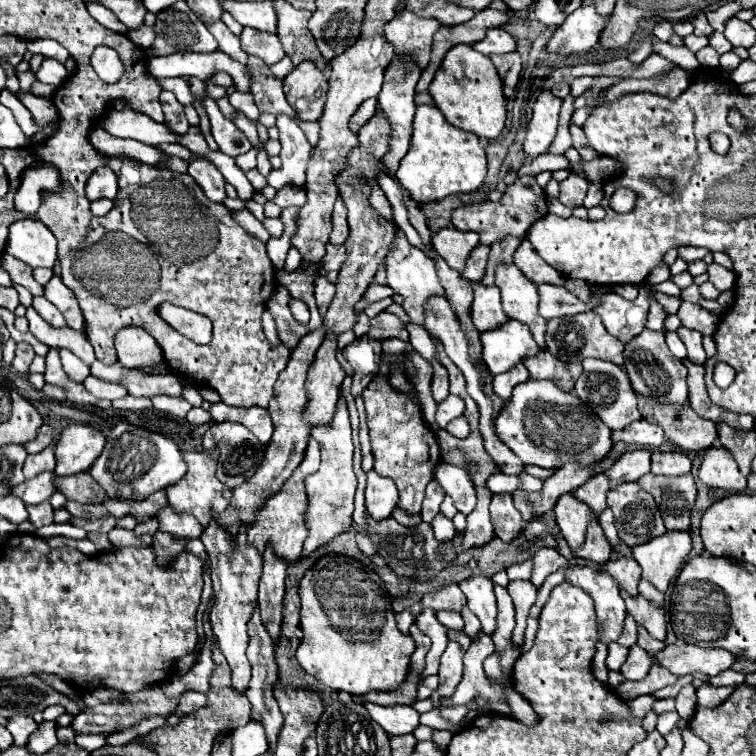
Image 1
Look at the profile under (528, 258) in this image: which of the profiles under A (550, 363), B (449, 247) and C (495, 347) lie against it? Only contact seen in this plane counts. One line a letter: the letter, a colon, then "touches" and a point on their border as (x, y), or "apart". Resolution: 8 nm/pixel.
A: apart
B: apart
C: apart

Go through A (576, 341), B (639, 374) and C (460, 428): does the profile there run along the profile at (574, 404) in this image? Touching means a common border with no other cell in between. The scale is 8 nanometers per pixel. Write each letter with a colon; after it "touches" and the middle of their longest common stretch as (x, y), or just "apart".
A: apart
B: apart
C: apart

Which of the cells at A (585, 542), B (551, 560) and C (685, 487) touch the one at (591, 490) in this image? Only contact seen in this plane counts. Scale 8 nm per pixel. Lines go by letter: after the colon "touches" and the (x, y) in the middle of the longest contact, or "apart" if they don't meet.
A: touches (585, 503)
B: apart
C: apart

